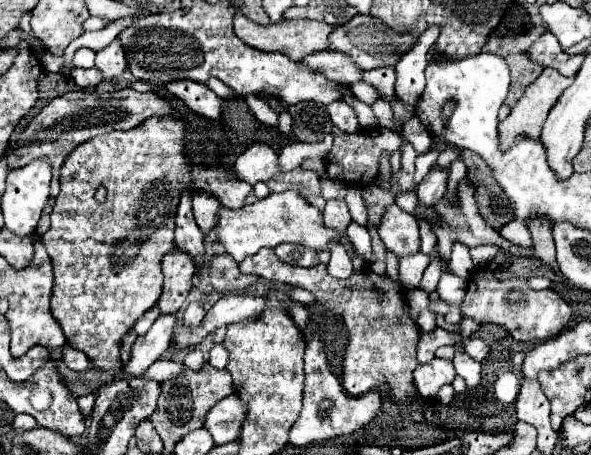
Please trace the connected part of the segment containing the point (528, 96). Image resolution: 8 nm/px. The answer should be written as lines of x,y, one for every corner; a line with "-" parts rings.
544,68
540,78
526,88
518,104
512,108
510,116
500,122
500,134
502,134
502,148
512,144
516,136
530,136
538,138
540,130
546,122
546,116
562,90
570,86
572,78
564,78
554,68

